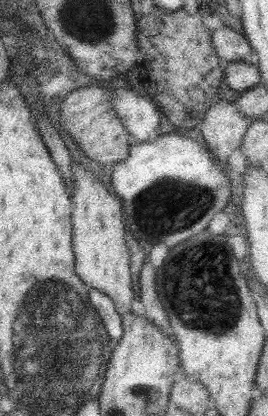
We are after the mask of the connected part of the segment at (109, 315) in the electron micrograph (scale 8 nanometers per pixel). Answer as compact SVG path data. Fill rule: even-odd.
M88 288L87 295L89 305L97 312L97 319L101 320L111 343L116 343L122 334L122 321L117 307L100 291Z

